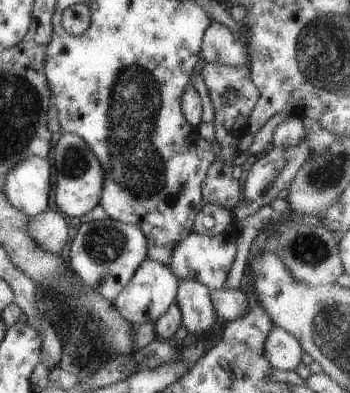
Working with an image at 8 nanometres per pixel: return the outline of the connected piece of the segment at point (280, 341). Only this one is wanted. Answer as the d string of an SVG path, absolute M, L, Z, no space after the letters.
M273 327L265 341L265 356L274 369L295 370L305 351L300 341L282 328Z

